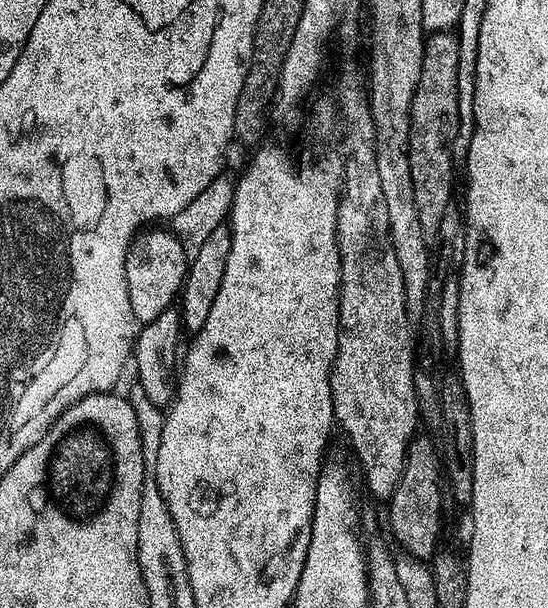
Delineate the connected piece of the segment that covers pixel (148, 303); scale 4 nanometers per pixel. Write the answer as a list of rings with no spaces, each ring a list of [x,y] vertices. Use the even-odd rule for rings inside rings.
[[[165,230],[140,231],[129,245],[125,259],[128,298],[132,313],[141,324],[154,321],[165,309],[174,305],[187,274],[189,261],[179,239],[172,231]]]

